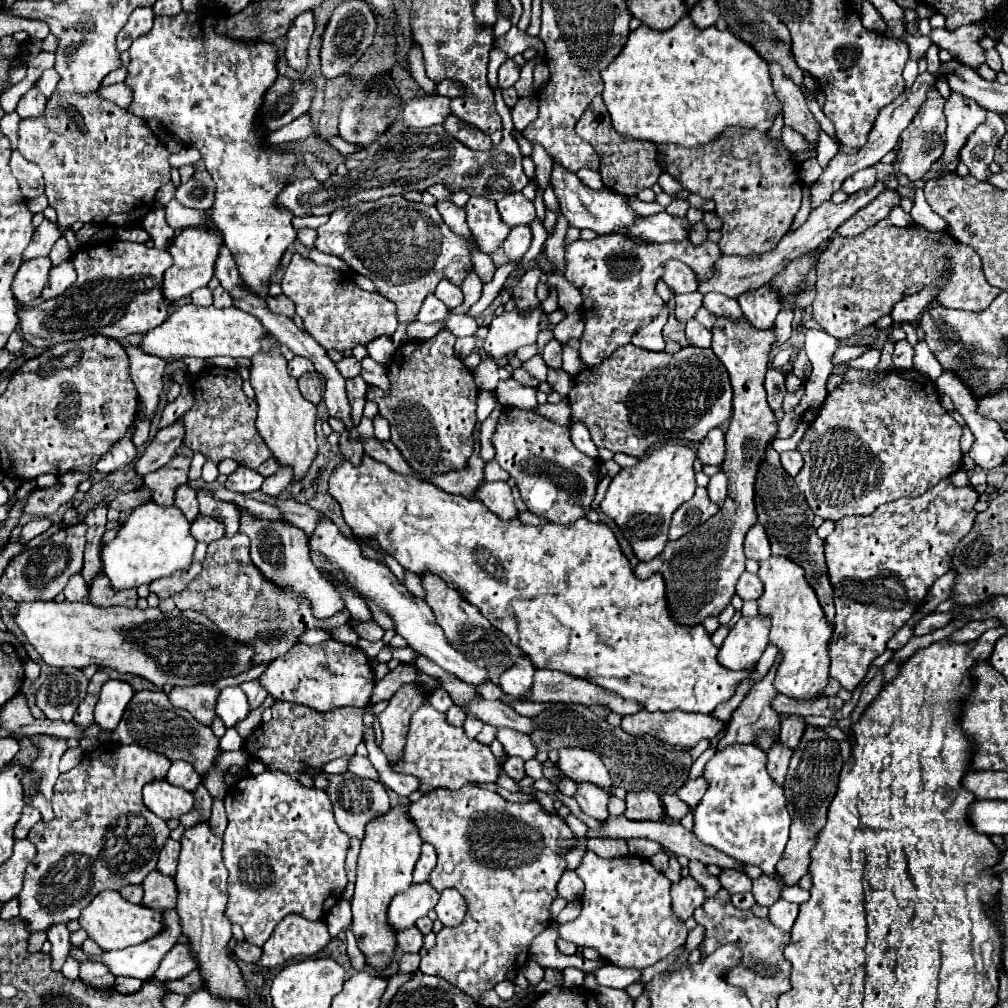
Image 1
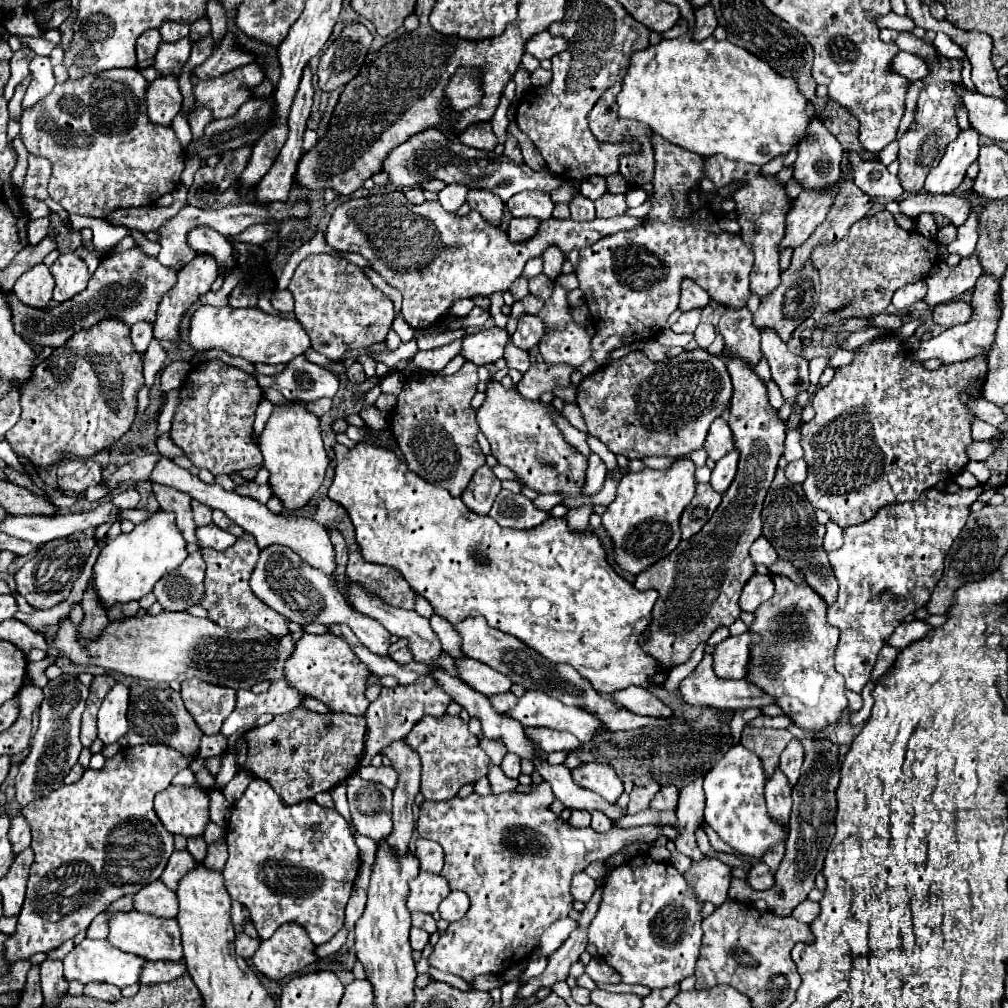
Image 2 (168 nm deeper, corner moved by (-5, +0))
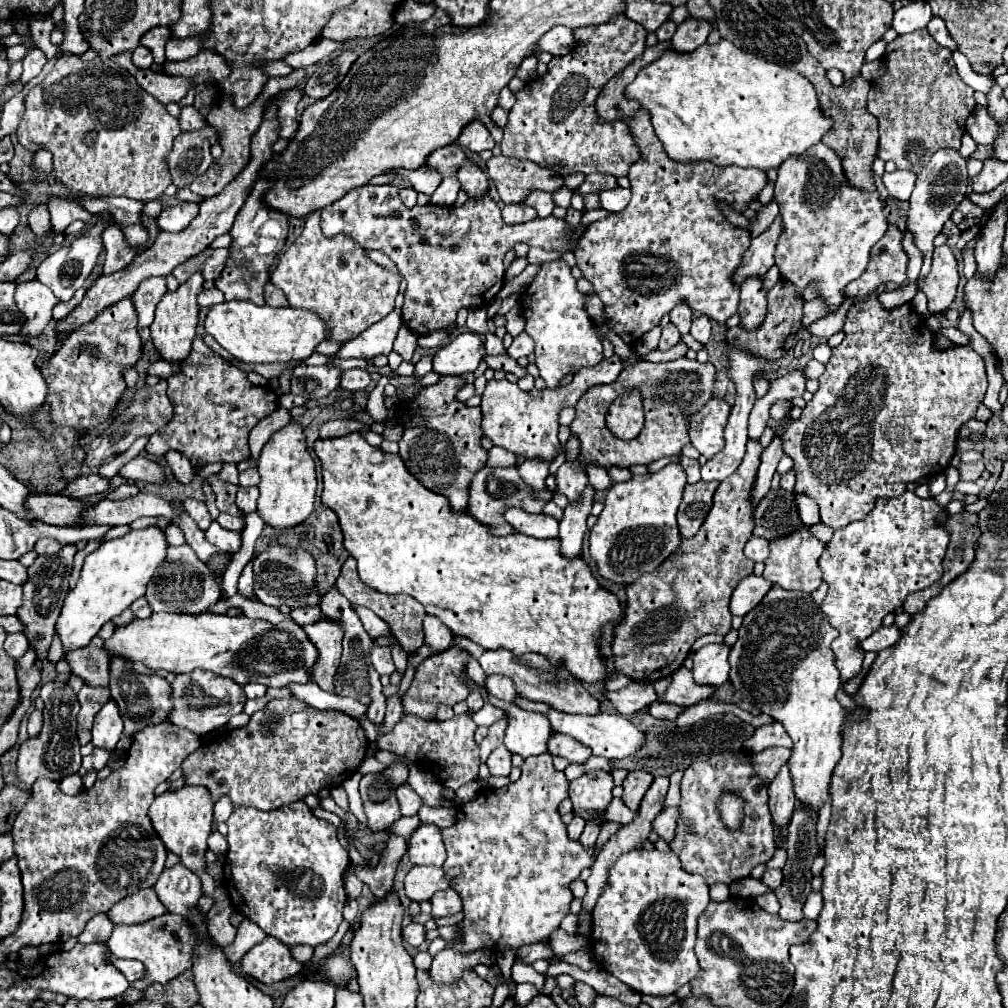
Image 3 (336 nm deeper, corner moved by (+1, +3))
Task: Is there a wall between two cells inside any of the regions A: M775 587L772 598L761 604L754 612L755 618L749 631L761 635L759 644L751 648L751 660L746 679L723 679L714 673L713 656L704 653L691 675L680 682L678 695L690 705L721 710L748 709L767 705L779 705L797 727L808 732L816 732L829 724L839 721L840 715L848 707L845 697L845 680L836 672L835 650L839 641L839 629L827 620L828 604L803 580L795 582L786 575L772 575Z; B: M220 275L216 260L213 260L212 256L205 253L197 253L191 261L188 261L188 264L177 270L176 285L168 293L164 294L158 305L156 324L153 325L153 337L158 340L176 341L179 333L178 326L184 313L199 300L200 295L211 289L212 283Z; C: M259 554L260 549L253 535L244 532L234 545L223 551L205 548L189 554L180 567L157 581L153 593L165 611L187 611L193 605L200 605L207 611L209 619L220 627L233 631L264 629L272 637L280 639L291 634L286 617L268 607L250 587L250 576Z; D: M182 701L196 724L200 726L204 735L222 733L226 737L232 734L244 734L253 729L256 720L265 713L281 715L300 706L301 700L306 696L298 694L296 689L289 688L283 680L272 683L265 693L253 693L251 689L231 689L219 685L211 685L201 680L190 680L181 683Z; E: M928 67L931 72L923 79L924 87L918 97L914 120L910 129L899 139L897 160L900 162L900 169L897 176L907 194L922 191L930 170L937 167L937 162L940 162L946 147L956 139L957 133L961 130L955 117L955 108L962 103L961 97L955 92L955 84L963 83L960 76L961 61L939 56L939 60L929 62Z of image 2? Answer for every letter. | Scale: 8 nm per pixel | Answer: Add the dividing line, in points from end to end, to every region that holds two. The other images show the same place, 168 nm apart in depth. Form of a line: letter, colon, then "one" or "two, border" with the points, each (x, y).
A: two, border (746, 679), (757, 684), (769, 695), (772, 695), (776, 699), (775, 704)
B: one
C: two, border (201, 550), (200, 554), (206, 566), (202, 582), (203, 594), (197, 604)
D: two, border (236, 690), (235, 702), (221, 725), (221, 731)
E: one

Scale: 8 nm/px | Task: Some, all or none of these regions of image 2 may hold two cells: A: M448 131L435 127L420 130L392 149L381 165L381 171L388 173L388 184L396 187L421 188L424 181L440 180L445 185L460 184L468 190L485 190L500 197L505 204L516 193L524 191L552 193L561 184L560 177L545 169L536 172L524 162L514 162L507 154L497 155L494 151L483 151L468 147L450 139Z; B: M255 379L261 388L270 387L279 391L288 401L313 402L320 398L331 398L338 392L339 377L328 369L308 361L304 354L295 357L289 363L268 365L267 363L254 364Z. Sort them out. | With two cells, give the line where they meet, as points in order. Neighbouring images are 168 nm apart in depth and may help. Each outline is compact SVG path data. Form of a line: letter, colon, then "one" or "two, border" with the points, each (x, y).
A: one
B: two, border (287, 363), (282, 370), (274, 374), (256, 374)

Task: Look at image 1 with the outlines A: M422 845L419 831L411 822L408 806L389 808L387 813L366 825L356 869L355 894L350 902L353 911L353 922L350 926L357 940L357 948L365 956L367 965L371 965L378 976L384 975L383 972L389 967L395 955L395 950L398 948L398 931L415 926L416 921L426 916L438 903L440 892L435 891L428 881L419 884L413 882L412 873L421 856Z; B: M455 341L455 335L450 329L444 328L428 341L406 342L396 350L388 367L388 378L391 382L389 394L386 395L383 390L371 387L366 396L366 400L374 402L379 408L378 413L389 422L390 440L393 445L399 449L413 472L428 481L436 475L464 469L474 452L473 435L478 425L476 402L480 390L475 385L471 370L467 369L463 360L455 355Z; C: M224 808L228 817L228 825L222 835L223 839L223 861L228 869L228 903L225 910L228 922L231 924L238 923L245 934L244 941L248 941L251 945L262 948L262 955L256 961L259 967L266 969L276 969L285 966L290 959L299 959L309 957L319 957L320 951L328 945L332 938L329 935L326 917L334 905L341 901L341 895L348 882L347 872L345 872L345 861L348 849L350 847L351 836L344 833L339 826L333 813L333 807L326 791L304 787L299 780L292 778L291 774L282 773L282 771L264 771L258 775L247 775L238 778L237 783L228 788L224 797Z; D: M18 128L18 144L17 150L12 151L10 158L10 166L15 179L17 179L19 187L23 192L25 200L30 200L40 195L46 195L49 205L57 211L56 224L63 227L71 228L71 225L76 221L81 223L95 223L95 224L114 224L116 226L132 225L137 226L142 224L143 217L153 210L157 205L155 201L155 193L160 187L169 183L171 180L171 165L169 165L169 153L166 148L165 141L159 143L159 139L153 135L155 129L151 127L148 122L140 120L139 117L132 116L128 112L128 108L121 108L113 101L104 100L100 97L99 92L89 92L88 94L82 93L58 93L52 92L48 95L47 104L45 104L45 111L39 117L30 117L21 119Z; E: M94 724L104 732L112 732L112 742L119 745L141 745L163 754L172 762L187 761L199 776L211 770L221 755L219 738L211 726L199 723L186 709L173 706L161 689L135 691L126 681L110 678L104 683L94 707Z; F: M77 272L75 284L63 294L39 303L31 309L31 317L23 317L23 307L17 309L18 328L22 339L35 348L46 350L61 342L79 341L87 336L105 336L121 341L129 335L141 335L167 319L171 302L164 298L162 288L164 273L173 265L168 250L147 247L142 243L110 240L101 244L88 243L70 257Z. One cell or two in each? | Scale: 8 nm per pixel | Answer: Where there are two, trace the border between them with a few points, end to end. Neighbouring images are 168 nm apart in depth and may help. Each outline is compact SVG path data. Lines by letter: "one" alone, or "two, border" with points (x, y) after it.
A: two, border (413, 882), (403, 891), (397, 892), (388, 904), (387, 920), (397, 932)
B: one
C: two, border (323, 920), (309, 920), (298, 914), (287, 914), (274, 927), (262, 947)
D: two, border (15, 150), (28, 160), (34, 162), (40, 169), (44, 193)
E: two, border (135, 691), (124, 708), (114, 732)
F: one

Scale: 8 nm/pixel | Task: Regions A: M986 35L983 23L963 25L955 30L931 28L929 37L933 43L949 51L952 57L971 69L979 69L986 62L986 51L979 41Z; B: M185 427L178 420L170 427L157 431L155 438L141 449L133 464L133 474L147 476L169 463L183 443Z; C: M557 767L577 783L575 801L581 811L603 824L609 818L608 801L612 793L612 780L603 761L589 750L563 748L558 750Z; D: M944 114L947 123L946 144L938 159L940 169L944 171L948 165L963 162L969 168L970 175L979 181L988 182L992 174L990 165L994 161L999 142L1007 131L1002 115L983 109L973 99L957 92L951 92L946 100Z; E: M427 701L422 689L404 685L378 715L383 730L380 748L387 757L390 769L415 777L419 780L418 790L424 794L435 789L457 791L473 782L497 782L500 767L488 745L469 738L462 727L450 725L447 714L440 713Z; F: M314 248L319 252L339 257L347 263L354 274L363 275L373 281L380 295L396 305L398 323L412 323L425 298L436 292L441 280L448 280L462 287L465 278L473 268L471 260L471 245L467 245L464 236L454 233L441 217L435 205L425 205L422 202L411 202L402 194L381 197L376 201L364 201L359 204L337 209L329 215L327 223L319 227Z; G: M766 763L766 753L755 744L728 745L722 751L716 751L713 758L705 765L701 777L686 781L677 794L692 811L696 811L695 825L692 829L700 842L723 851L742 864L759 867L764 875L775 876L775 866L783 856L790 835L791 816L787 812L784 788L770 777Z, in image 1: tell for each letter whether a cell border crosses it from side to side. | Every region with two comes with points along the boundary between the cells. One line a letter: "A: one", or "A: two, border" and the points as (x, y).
A: one
B: one
C: two, border (577, 784), (590, 782), (600, 786), (610, 795)
D: two, border (988, 111), (985, 119), (967, 137), (966, 143), (960, 149), (960, 161)
E: two, border (426, 702), (417, 708), (410, 717), (402, 756), (398, 762), (390, 764)
F: one
G: two, border (702, 776), (707, 786), (696, 807), (696, 811)

